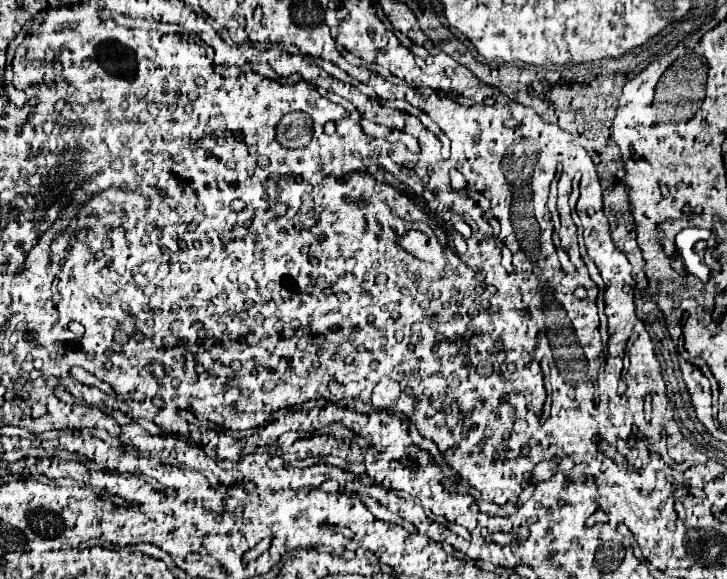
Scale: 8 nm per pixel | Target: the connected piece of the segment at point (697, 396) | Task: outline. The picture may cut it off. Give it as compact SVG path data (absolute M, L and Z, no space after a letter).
M695 366L695 372L689 374L689 380L685 384L687 390L691 392L691 400L697 408L697 416L707 424L711 416L711 388L707 386L707 376L701 372L701 368Z

